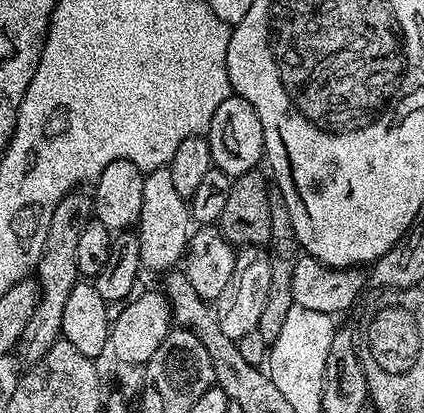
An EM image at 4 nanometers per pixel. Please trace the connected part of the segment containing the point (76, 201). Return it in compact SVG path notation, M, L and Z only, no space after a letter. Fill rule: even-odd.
M75 191L64 195L52 211L52 223L48 223L48 239L44 239L44 251L36 266L38 282L38 302L28 327L20 335L16 346L16 356L23 366L35 365L46 352L62 337L64 306L68 295L72 295L75 285L79 284L80 274L76 267L76 250L80 244L80 231L84 231L86 222L94 216L94 199L89 192Z

